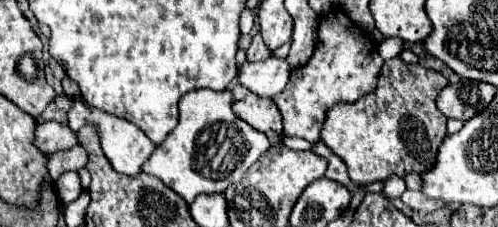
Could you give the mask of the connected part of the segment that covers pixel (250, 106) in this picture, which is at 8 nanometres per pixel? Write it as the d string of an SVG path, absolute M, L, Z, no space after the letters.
M248 94L242 100L234 100L232 110L254 130L266 134L272 146L276 144L276 138L282 138L282 116L278 106L270 98L258 98Z

